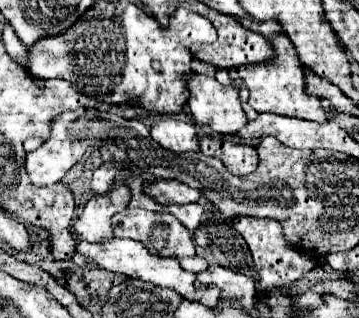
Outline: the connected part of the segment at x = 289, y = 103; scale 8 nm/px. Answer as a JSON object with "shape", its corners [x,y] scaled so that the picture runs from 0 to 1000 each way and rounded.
{"shape":[[[657,57],[680,88],[724,101],[735,119],[747,119],[758,145],[758,182],[747,195],[724,201],[691,201],[691,208],[657,208],[641,214],[641,245],[674,245],[680,270],[696,283],[696,333],[719,352],[758,352],[780,365],[819,365],[819,371],[852,371],[875,384],[908,384],[908,352],[891,333],[891,308],[864,308],[847,264],[847,220],[836,208],[825,151],[813,151],[808,119],[786,101],[786,82],[774,63],[741,63],[719,69],[702,57]]]}

